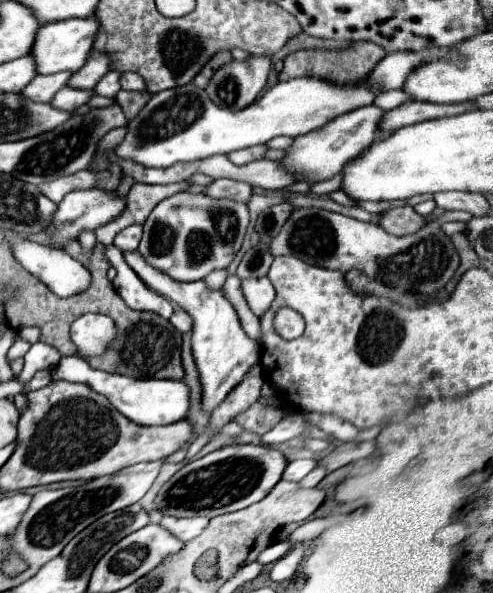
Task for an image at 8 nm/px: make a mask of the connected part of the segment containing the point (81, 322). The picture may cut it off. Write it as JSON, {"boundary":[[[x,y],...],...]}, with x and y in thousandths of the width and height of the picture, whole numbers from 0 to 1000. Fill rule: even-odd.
{"boundary":[[[170,530],[146,546],[146,577],[158,587],[158,600],[203,600],[227,577],[235,550],[227,536],[211,530]]]}

